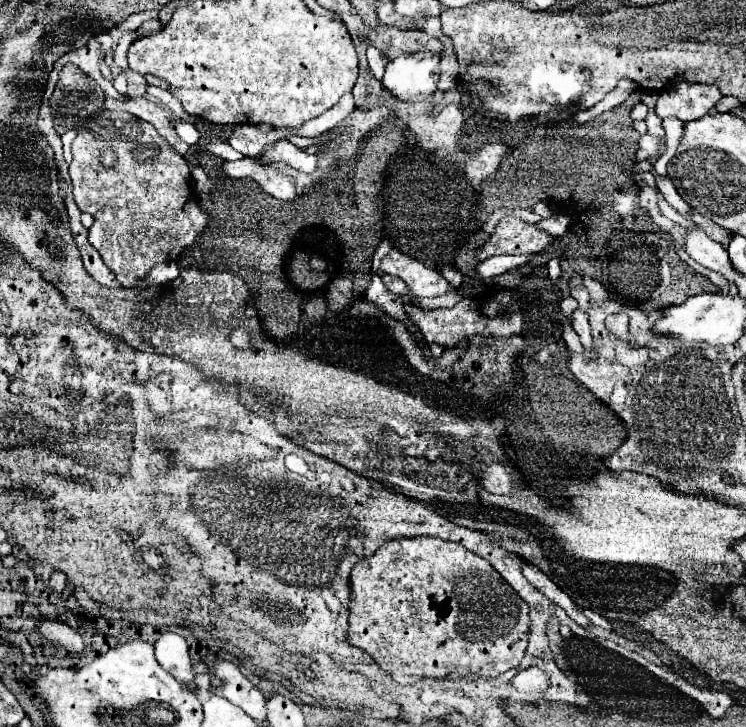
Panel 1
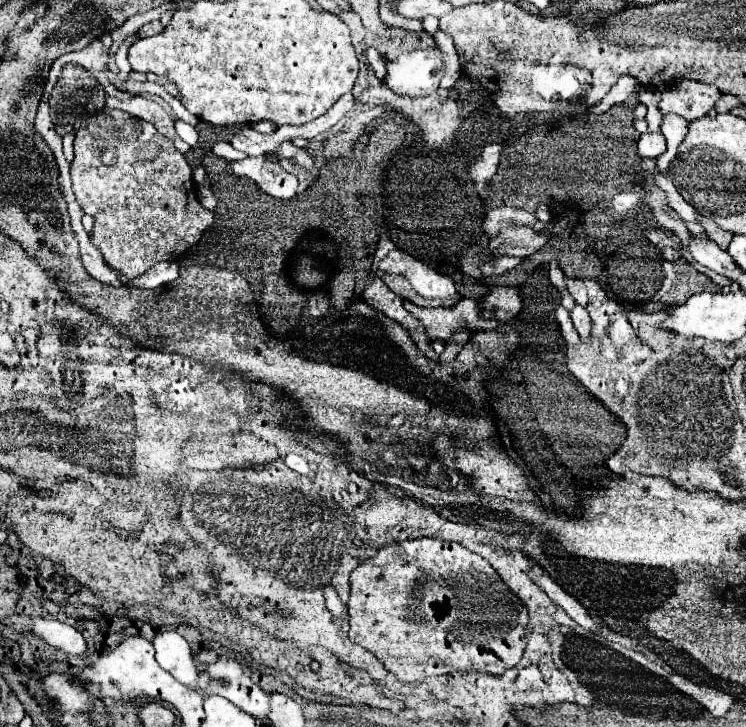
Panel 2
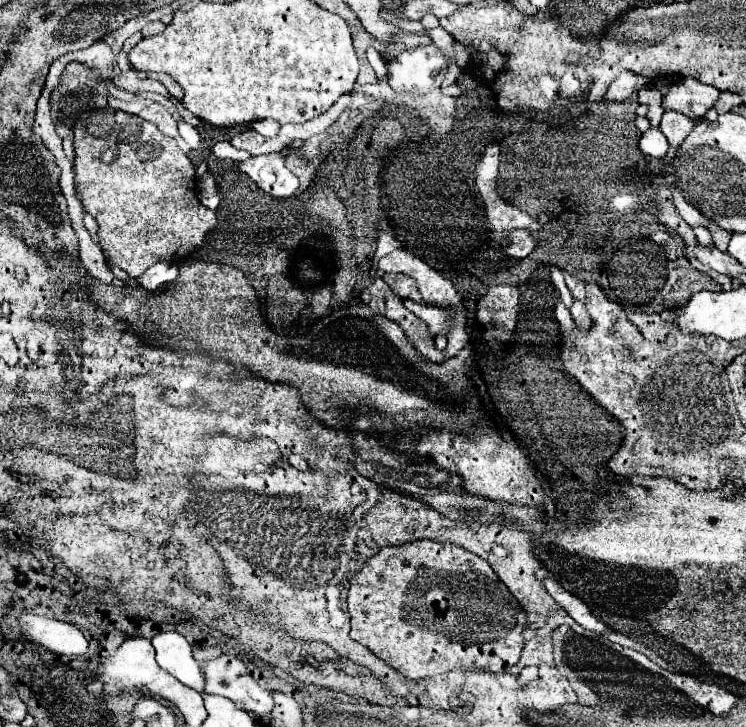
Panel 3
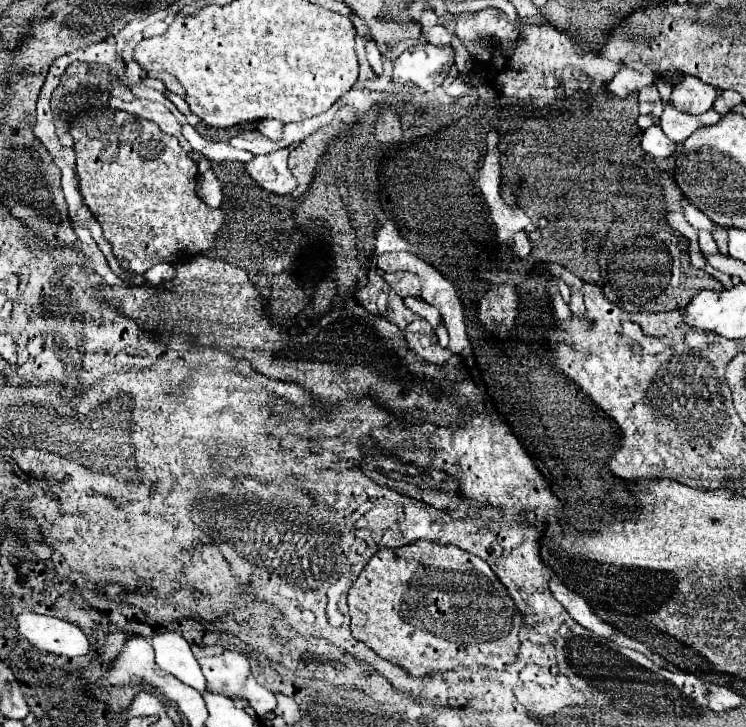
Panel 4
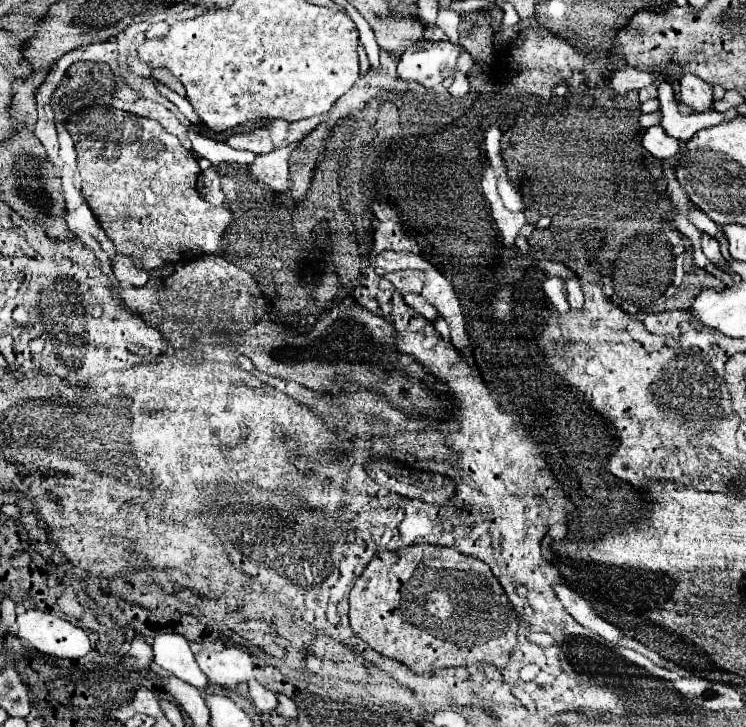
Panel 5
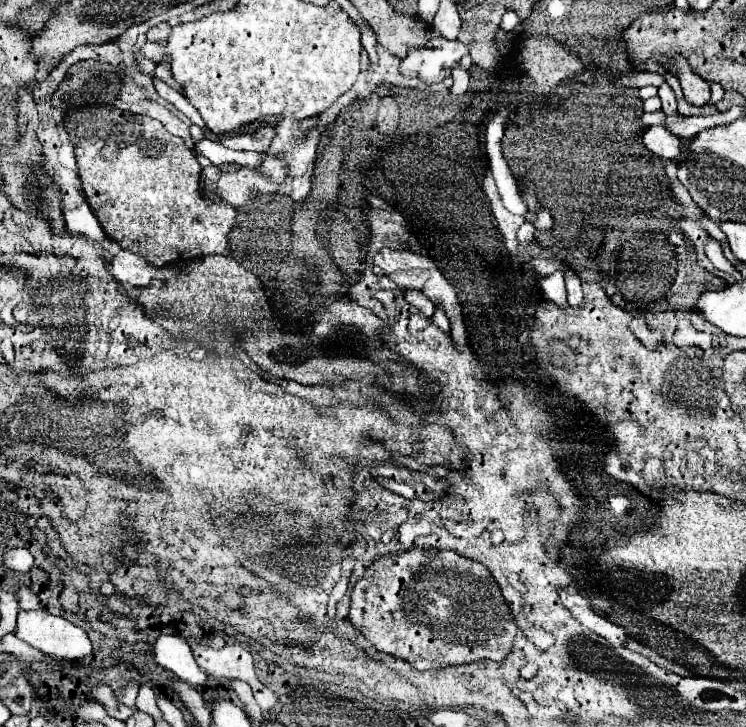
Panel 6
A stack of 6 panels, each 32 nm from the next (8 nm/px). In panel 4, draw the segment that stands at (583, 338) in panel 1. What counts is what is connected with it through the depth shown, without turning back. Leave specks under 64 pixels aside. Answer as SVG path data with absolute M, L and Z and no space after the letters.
M570 286L570 292L572 292L572 296L570 296L570 310L576 316L584 316L584 300L582 300L580 292L574 286Z

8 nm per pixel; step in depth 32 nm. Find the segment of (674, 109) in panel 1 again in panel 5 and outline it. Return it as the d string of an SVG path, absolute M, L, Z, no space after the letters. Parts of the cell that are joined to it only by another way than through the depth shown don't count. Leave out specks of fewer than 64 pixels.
M682 72L680 76L680 94L676 100L688 104L696 112L704 112L712 106L712 86L690 72Z

